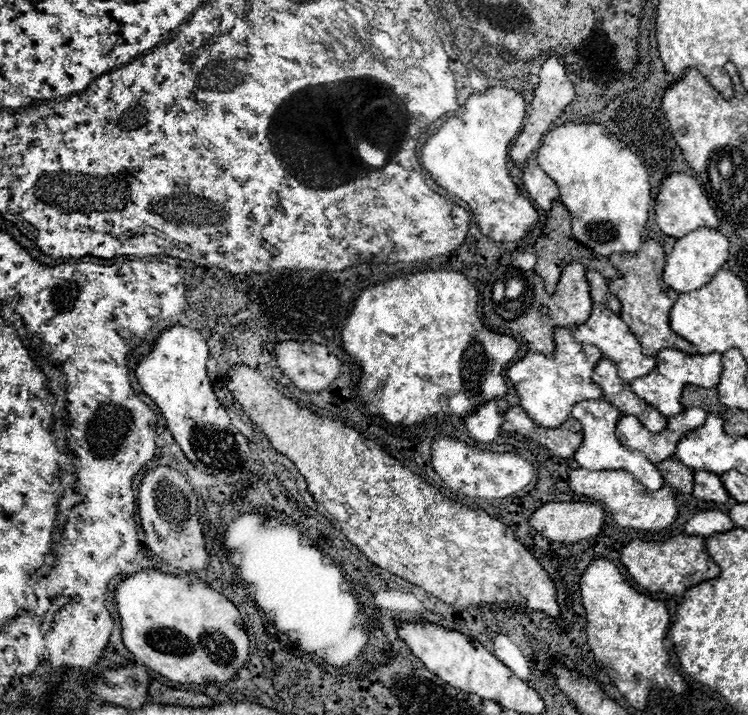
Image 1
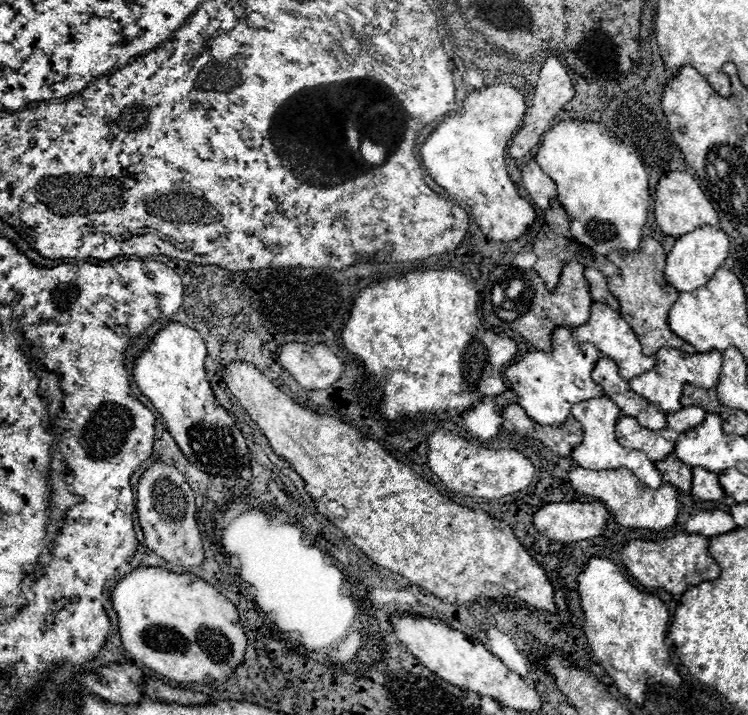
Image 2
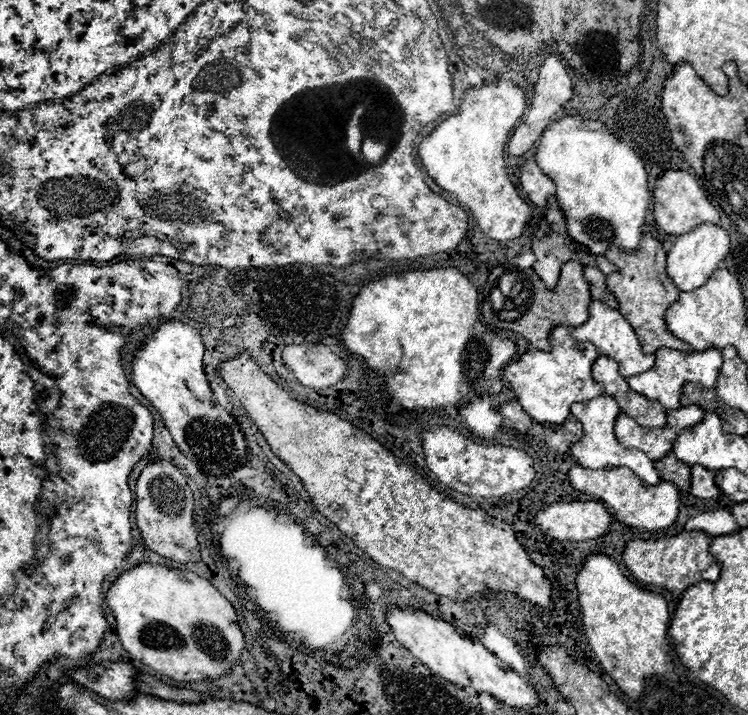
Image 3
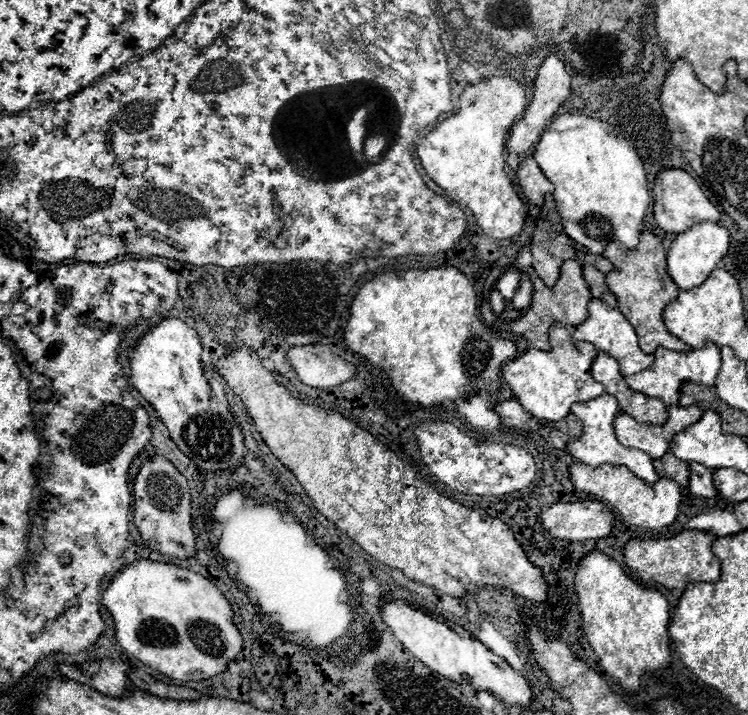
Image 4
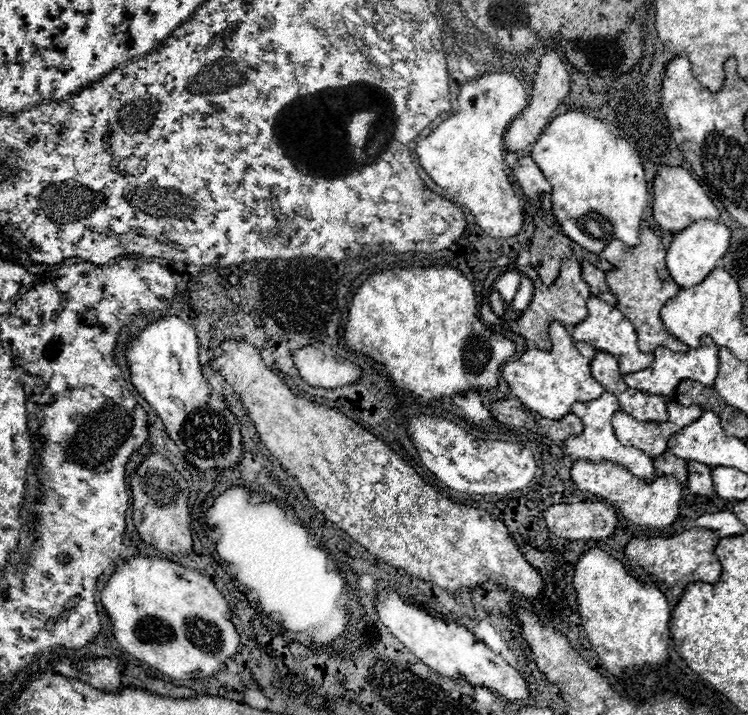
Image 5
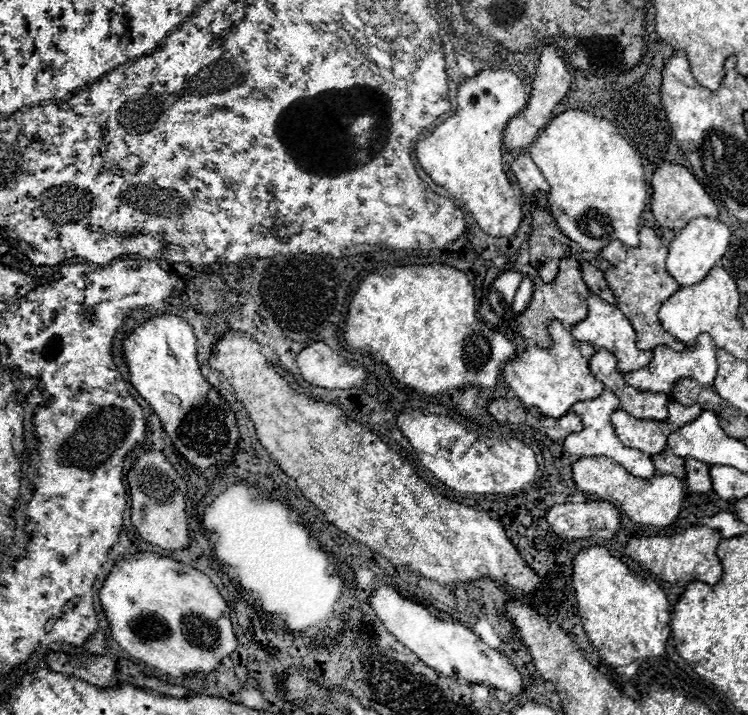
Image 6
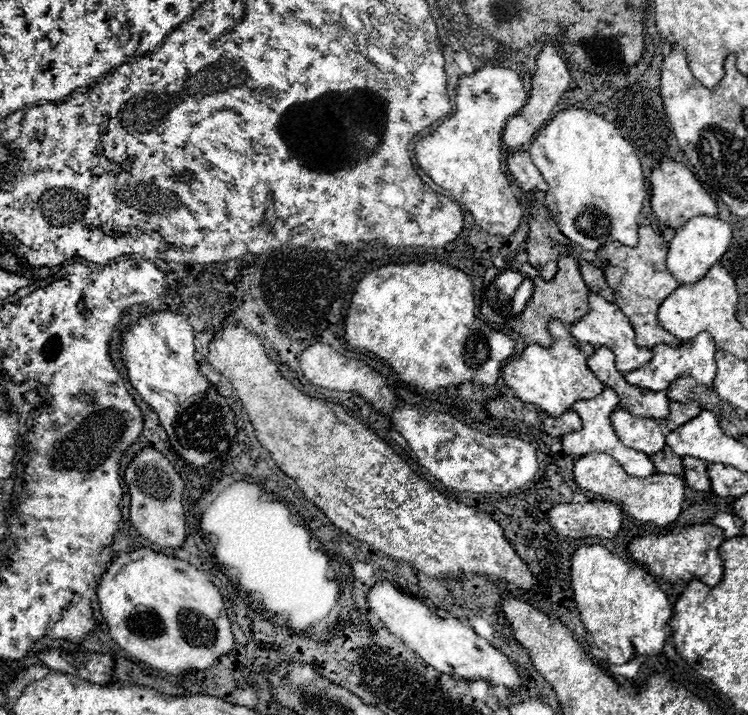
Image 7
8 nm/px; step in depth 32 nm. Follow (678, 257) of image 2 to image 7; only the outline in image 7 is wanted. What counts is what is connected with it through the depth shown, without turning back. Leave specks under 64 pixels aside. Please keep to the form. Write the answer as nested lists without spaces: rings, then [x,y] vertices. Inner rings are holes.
[[[694,216],[682,228],[676,230],[674,238],[668,242],[668,270],[676,276],[680,284],[698,282],[710,266],[714,266],[732,242],[732,228],[728,222],[716,216]]]

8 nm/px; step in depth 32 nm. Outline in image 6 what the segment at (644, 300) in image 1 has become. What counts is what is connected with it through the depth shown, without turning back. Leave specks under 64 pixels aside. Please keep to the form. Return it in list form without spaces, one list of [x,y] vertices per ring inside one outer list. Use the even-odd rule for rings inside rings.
[[[644,226],[640,228],[640,244],[636,248],[612,242],[602,250],[600,256],[604,256],[610,262],[610,268],[604,272],[606,282],[616,296],[616,306],[624,312],[624,316],[628,316],[628,320],[634,326],[638,348],[654,350],[658,344],[664,344],[674,350],[682,350],[684,344],[676,340],[672,334],[668,334],[658,320],[658,310],[664,304],[664,300],[668,300],[680,288],[678,282],[666,270],[666,246],[662,244],[660,236],[652,228]]]

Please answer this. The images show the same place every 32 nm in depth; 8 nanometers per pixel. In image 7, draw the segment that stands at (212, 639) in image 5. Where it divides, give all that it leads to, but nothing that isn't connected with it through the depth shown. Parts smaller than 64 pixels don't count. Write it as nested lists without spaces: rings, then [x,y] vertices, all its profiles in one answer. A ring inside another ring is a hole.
[[[150,548],[118,552],[106,572],[102,574],[96,596],[100,602],[100,612],[108,624],[112,640],[126,650],[130,656],[170,674],[184,674],[192,670],[210,668],[220,656],[234,650],[234,636],[230,632],[230,620],[226,606],[218,588],[208,580],[208,576],[194,568],[192,564],[154,552]]]

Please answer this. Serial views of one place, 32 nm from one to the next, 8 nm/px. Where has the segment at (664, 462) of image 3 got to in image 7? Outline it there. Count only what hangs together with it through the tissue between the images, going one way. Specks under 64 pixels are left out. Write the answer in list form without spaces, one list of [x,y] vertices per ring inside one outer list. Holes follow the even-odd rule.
[[[668,446],[662,452],[652,454],[650,460],[652,460],[656,472],[668,472],[668,474],[678,474],[678,476],[684,474],[684,470],[682,470],[682,458],[678,458]]]

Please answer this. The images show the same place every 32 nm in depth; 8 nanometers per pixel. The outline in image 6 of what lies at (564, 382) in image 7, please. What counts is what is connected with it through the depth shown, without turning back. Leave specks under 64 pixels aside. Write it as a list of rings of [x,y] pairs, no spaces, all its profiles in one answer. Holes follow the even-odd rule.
[[[552,320],[548,332],[552,336],[552,346],[548,350],[540,346],[528,346],[516,360],[504,366],[502,376],[506,384],[512,388],[512,392],[526,406],[534,406],[538,412],[542,412],[548,418],[560,418],[570,410],[574,402],[592,400],[600,396],[604,386],[594,378],[594,374],[588,368],[588,360],[596,352],[590,344],[584,344],[584,356],[582,356],[582,352],[576,346],[578,342],[562,326],[560,320]]]

